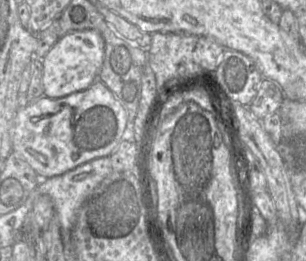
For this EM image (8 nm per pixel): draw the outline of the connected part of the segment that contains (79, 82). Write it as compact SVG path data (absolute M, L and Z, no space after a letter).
M97 30L71 31L59 38L42 59L44 96L61 98L88 89L98 80L104 54L105 42Z

